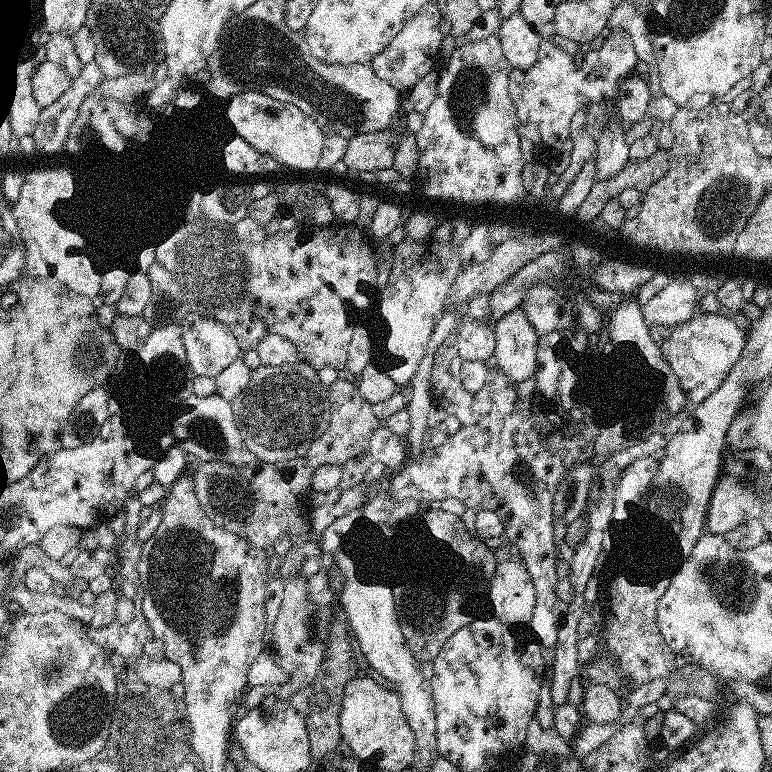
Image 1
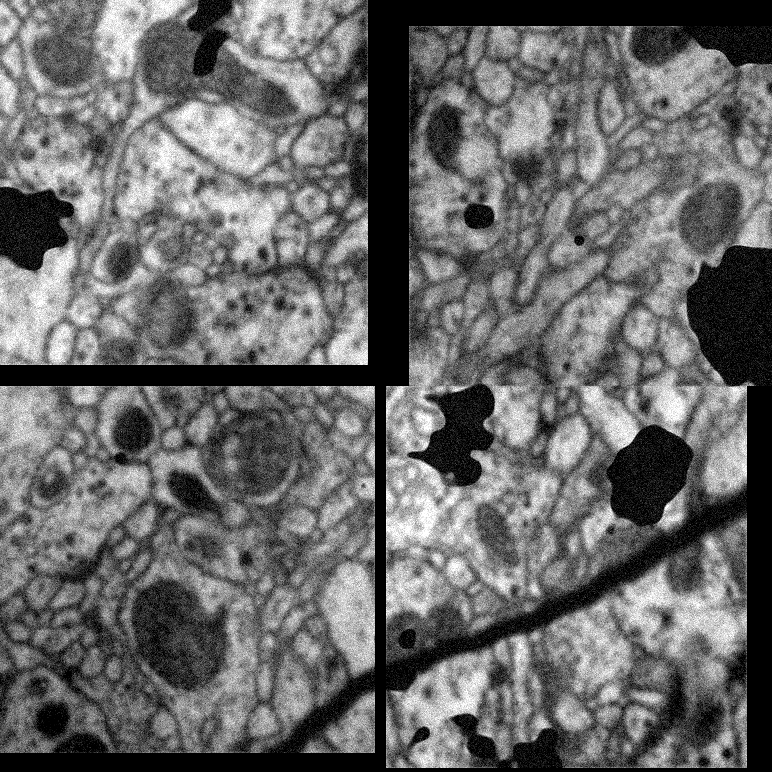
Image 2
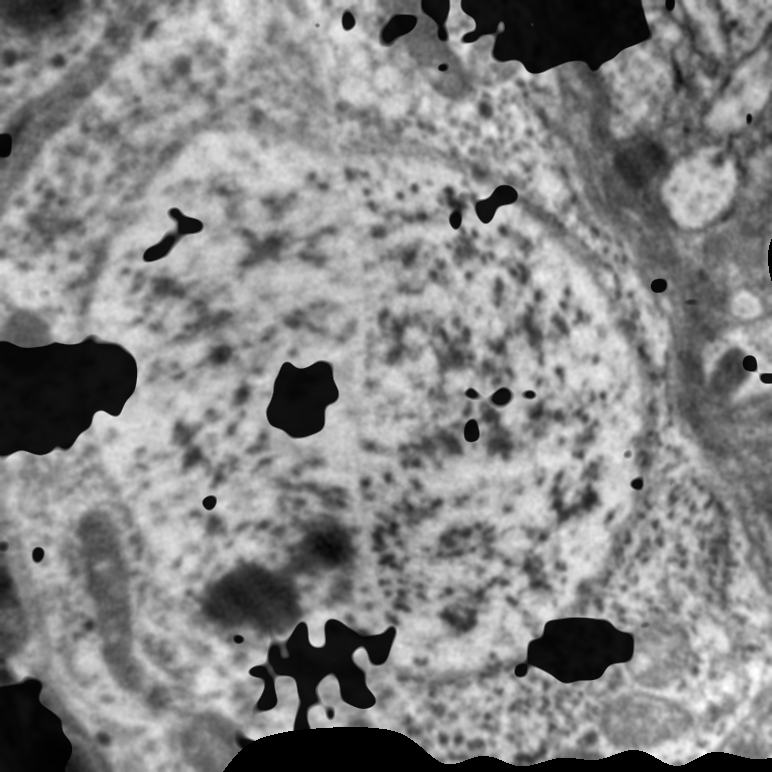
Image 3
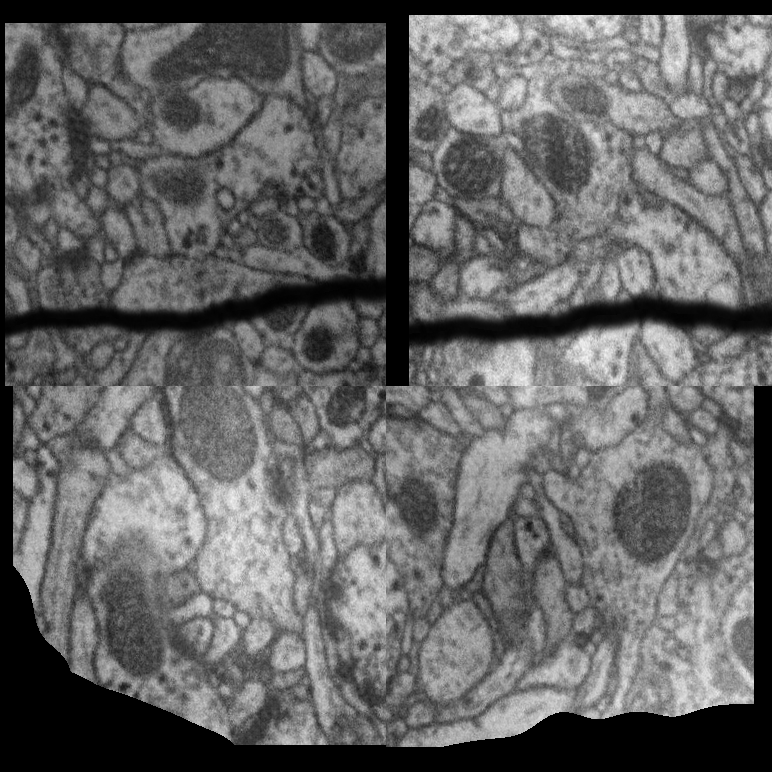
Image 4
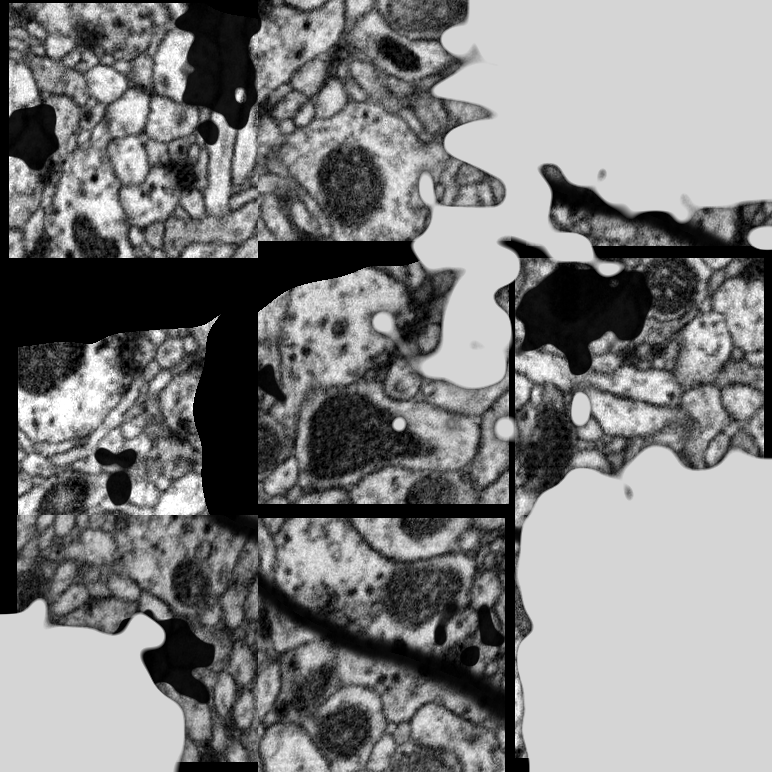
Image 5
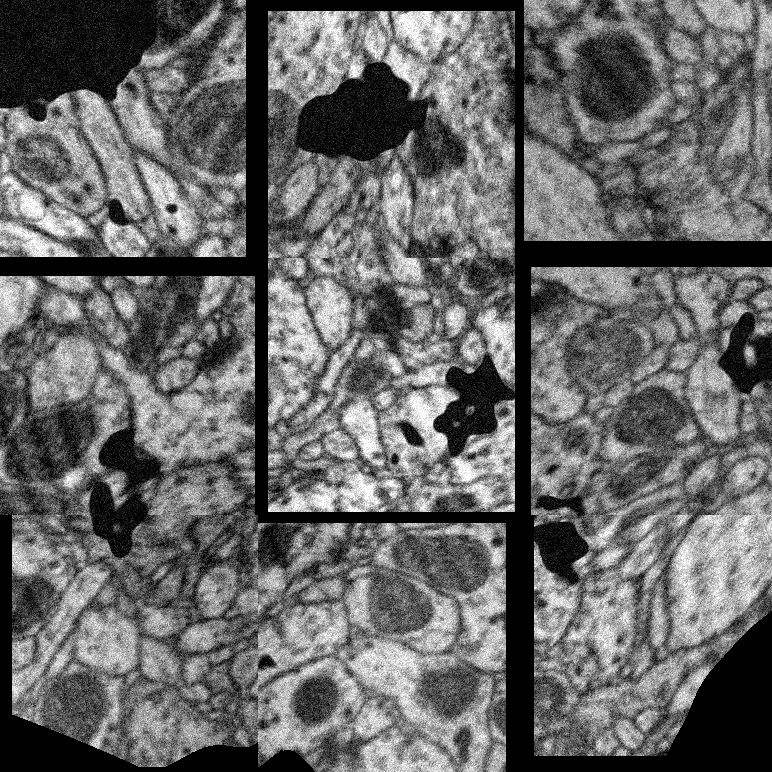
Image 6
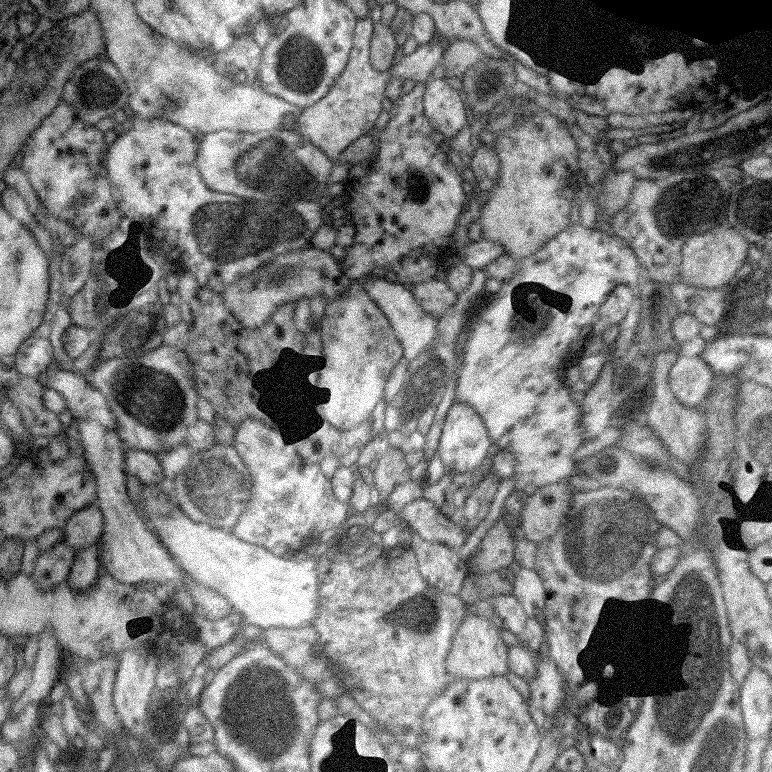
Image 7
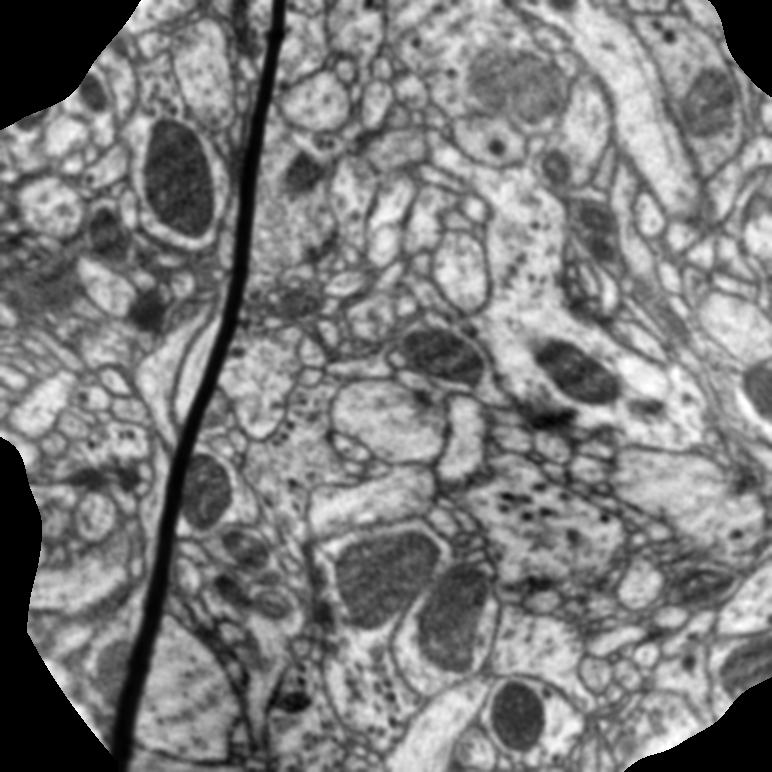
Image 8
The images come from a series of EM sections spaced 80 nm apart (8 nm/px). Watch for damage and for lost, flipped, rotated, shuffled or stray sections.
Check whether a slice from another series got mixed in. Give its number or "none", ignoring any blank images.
3

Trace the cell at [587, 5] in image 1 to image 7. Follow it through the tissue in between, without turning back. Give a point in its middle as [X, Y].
[462, 54]

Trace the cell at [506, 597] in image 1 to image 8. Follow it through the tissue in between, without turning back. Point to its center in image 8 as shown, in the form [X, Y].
[318, 98]

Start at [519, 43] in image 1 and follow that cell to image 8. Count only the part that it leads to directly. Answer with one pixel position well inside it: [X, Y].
[641, 587]

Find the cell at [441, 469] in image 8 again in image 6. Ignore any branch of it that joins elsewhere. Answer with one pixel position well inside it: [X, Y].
[358, 418]

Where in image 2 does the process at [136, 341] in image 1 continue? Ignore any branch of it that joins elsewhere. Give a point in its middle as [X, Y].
[84, 390]

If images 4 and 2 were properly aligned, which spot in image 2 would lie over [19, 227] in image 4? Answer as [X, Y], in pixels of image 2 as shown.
[459, 290]

